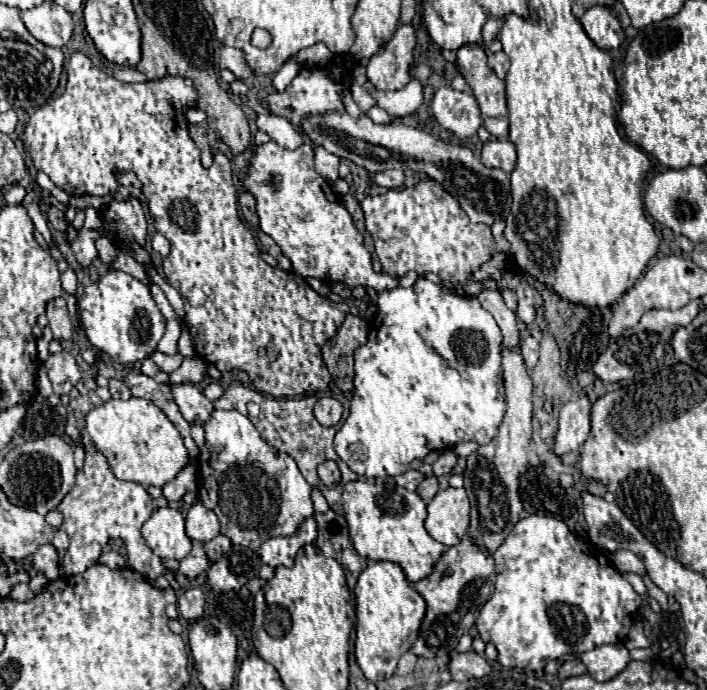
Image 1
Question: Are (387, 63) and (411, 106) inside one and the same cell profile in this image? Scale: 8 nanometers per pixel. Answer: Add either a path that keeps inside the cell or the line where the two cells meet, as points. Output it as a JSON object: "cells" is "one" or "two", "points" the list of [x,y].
{"cells":"two","points":[[368,81],[372,83],[372,86],[377,91],[396,91],[404,88],[415,75]]}

